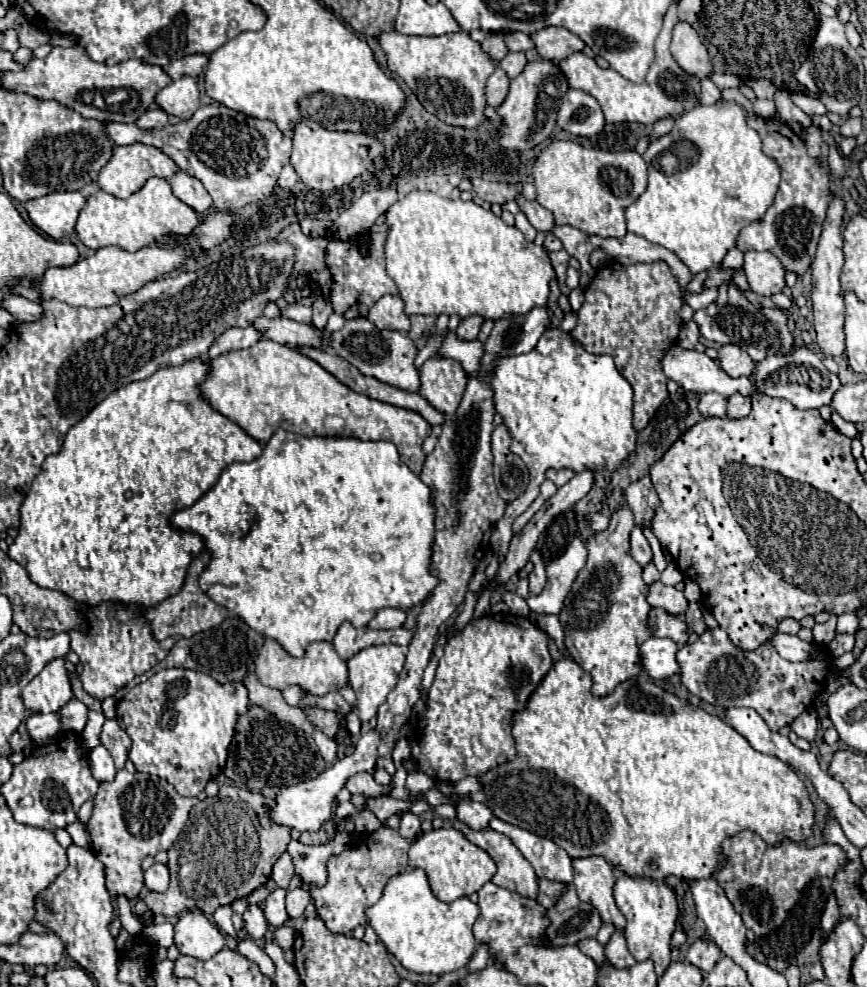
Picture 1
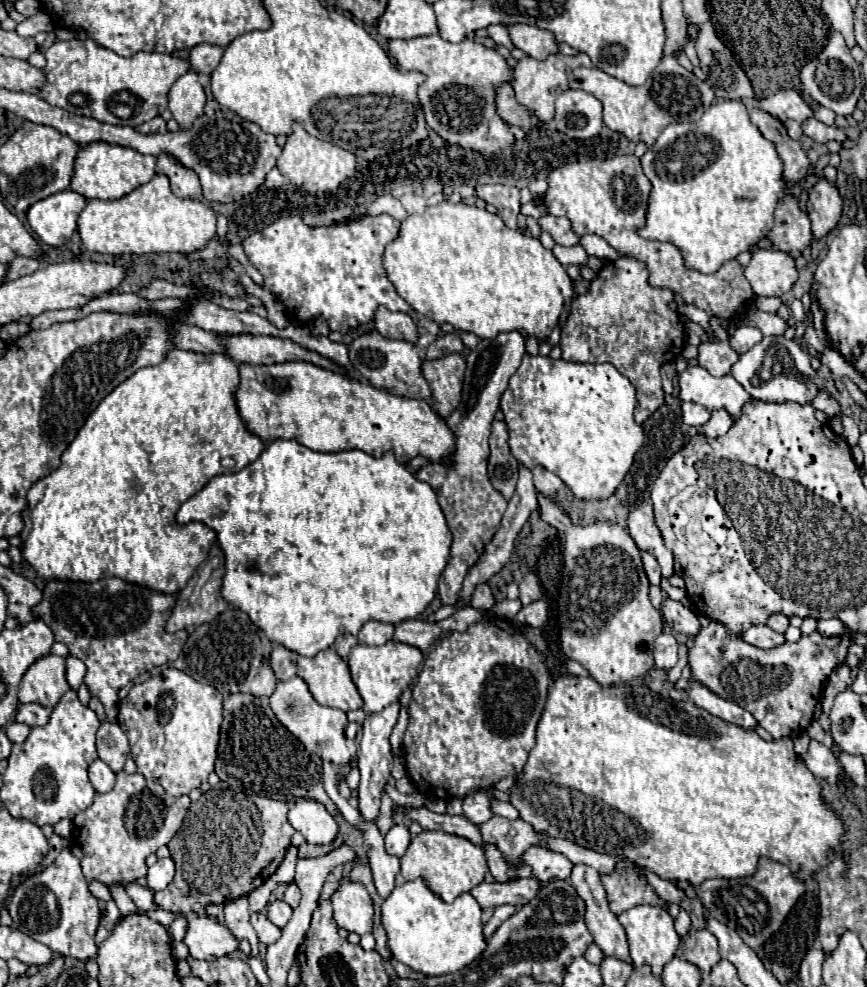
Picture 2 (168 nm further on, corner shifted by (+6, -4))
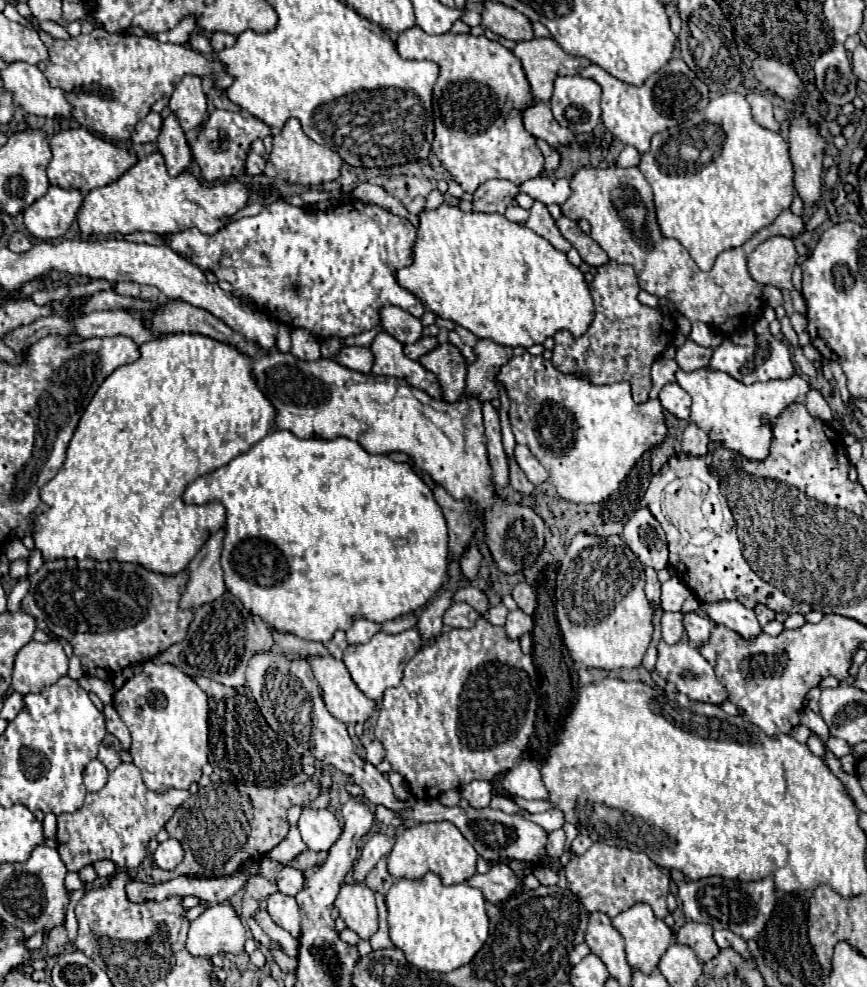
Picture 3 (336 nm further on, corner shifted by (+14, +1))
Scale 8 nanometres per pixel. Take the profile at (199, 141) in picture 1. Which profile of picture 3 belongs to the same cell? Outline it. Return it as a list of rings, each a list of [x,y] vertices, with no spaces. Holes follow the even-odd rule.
[[[214,111],[208,121],[202,125],[202,131],[198,133],[198,139],[190,145],[192,155],[200,165],[202,177],[206,181],[216,181],[220,177],[240,177],[244,173],[244,161],[246,153],[254,139],[264,139],[272,133],[272,129],[264,121],[248,119],[242,113],[230,113],[230,111]]]

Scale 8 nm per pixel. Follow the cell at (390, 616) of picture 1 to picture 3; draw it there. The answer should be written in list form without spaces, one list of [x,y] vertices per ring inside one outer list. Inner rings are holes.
[[[356,619],[354,625],[350,627],[348,635],[348,643],[350,645],[358,645],[358,643],[368,643],[372,639],[372,635],[376,635],[380,631],[378,623],[372,623],[368,619]]]

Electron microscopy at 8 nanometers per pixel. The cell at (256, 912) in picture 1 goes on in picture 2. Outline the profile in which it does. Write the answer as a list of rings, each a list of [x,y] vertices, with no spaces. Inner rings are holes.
[[[252,914],[252,916],[250,916],[250,924],[254,926],[254,930],[256,930],[256,934],[258,934],[258,940],[260,940],[262,944],[266,944],[266,946],[274,944],[274,942],[280,938],[280,934],[282,934],[282,930],[280,930],[278,926],[274,926],[274,924],[266,918],[266,914]]]

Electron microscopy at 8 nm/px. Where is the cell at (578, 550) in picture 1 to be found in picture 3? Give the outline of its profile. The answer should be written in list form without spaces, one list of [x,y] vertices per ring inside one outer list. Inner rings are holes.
[[[520,609],[508,613],[506,623],[504,623],[504,631],[508,639],[520,639],[522,635],[530,633],[534,627],[534,621],[530,615],[524,615]]]

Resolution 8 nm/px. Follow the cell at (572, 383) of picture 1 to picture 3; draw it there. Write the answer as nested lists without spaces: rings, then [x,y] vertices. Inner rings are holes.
[[[524,353],[512,357],[498,371],[510,397],[510,423],[516,443],[524,443],[550,475],[558,495],[576,505],[600,503],[610,497],[628,477],[636,461],[666,439],[664,409],[658,399],[634,403],[630,383],[592,385],[586,379],[564,375],[542,355]],[[544,403],[560,403],[574,415],[574,443],[562,451],[544,447],[536,431],[536,415]]]

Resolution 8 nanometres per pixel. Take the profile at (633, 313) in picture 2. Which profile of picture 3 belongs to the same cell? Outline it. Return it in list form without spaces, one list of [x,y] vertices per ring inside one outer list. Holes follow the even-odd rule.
[[[610,261],[598,267],[590,291],[596,303],[596,317],[588,333],[580,339],[574,339],[568,331],[560,331],[554,335],[554,367],[566,375],[586,377],[594,385],[628,381],[632,385],[632,395],[636,403],[648,401],[648,393],[652,387],[650,367],[654,359],[662,355],[668,341],[674,339],[674,321],[658,309],[646,307],[638,301],[640,287],[630,265]]]

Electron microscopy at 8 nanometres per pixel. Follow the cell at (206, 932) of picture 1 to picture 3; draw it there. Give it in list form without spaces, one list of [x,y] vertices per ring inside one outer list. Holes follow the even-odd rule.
[[[228,903],[206,909],[192,921],[186,947],[192,955],[216,955],[216,953],[242,953],[248,927],[242,923],[236,909]]]

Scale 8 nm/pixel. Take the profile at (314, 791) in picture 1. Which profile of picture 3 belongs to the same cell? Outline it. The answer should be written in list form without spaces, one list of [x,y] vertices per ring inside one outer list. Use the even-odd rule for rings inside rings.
[[[304,809],[298,829],[310,851],[328,851],[342,835],[340,821],[328,809]]]

